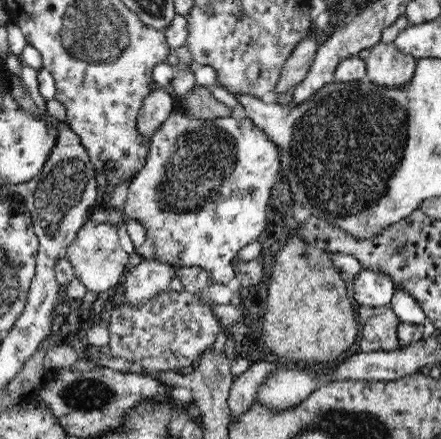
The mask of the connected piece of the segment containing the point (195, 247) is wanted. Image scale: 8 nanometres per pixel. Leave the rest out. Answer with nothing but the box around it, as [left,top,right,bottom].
[124,112,281,283]

